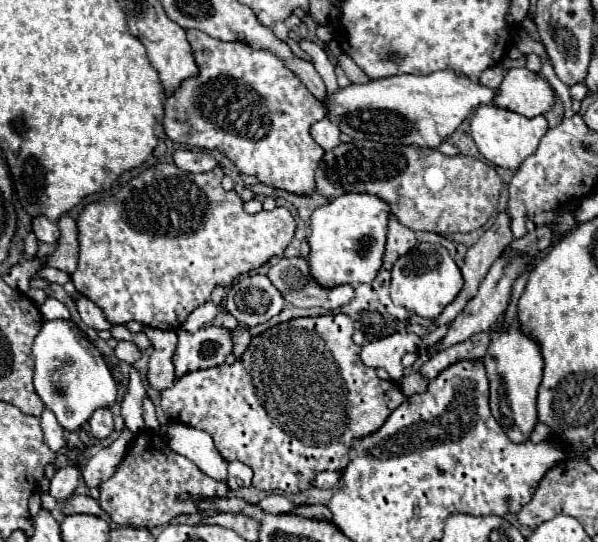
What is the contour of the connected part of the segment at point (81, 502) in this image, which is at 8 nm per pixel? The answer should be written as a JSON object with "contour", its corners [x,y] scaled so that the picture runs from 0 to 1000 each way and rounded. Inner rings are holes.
{"contour":[[[122,913],[119,921],[109,924],[105,943],[109,943],[109,950],[125,950],[125,946],[149,946],[149,950],[162,950],[162,954],[172,950],[169,932],[145,913]]]}

